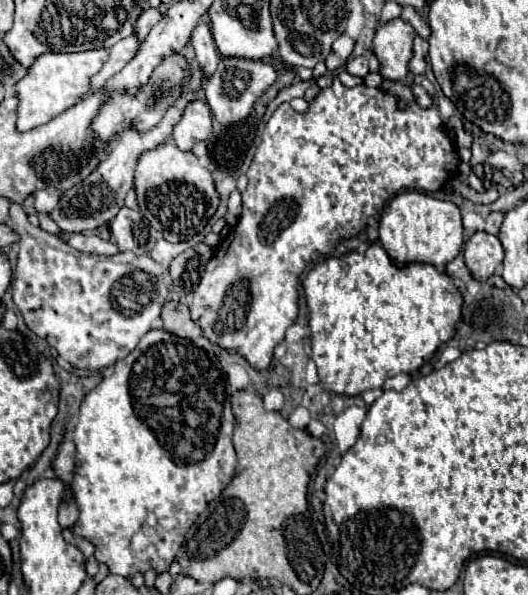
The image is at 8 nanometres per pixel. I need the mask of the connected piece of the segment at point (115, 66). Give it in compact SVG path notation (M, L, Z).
M136 34L116 42L108 52L110 52L110 58L108 62L104 64L104 68L92 78L92 90L100 90L108 78L112 78L114 74L118 74L134 56L136 56L136 50L140 50L142 46L142 40L136 38Z

